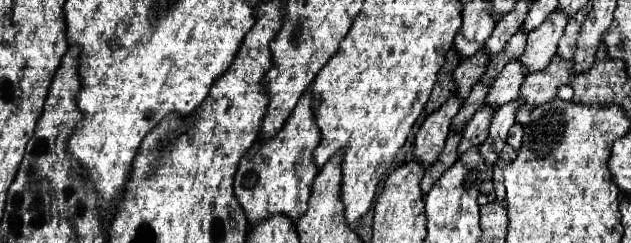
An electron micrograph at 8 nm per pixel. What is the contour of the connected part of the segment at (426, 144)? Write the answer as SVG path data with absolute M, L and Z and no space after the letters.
M452 95L438 111L428 115L422 127L418 129L414 139L414 157L418 159L418 163L422 163L424 169L428 169L444 149L452 117L458 113L460 105L462 99L456 99L456 95Z

